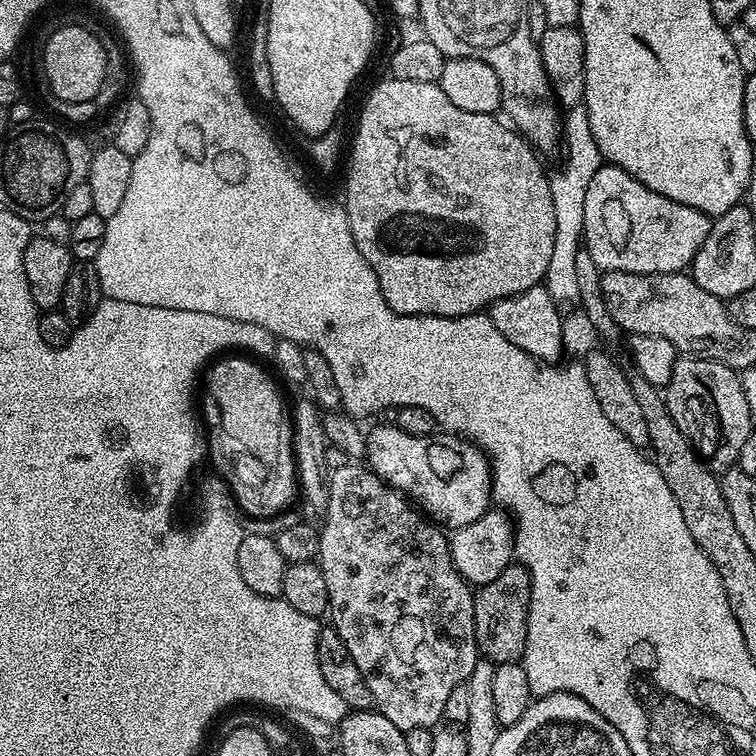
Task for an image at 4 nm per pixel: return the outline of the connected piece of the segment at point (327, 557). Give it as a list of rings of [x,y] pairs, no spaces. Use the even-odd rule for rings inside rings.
[[[349,462],[346,466],[342,466],[342,470],[331,470],[328,477],[328,505],[324,508],[322,519],[324,519],[324,525],[321,523],[318,528],[320,534],[318,563],[326,578],[328,612],[330,617],[332,616],[330,624],[336,629],[338,638],[346,642],[346,650],[350,650],[350,658],[354,658],[354,666],[362,670],[362,678],[366,678],[366,686],[370,686],[375,711],[390,718],[390,722],[394,722],[394,726],[401,728],[404,733],[415,728],[432,728],[439,725],[444,715],[446,698],[450,698],[454,686],[467,681],[478,659],[474,634],[474,602],[472,601],[474,592],[454,566],[449,537],[435,523],[425,519],[397,489],[391,488],[371,468],[360,462]]]

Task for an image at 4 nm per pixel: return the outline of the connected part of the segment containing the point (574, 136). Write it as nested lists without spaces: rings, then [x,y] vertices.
[[[572,106],[567,109],[562,120],[562,153],[564,161],[560,164],[560,172],[552,172],[550,176],[550,198],[554,198],[554,251],[550,253],[550,266],[546,266],[546,274],[542,281],[550,298],[561,309],[579,305],[578,277],[575,264],[584,242],[584,211],[586,210],[586,189],[590,186],[590,178],[598,174],[602,167],[602,157],[598,142],[594,142],[594,134],[590,134],[590,118],[583,106]]]

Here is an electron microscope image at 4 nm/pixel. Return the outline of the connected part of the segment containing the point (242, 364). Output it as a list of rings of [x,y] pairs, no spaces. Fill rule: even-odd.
[[[240,354],[229,356],[232,356],[229,360],[217,359],[207,369],[208,392],[216,399],[216,408],[220,411],[219,431],[232,432],[232,436],[236,436],[244,448],[252,448],[260,460],[272,460],[272,456],[276,456],[276,432],[286,432],[280,388],[272,381],[273,373],[259,368],[255,359]]]

